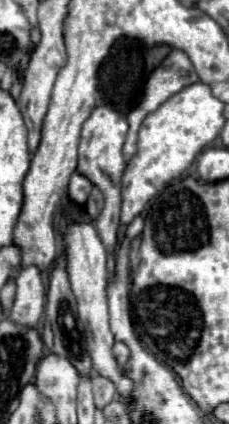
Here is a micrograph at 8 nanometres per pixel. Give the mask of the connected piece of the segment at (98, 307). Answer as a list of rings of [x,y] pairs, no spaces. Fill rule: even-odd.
[[[77,222],[77,226],[69,226],[69,234],[65,234],[65,238],[61,238],[61,234],[59,234],[59,242],[61,242],[61,248],[65,250],[67,274],[69,274],[71,290],[77,298],[79,320],[85,324],[85,338],[87,338],[87,348],[89,348],[93,366],[95,366],[97,374],[109,378],[117,386],[117,390],[121,394],[121,402],[129,402],[129,392],[133,388],[133,382],[121,372],[121,368],[115,362],[115,356],[111,352],[115,340],[113,340],[113,332],[109,330],[107,250],[91,222]]]

